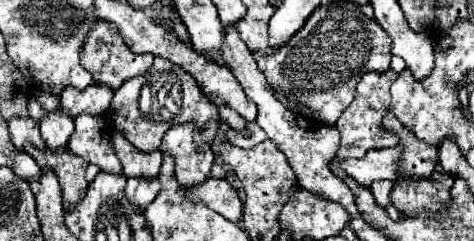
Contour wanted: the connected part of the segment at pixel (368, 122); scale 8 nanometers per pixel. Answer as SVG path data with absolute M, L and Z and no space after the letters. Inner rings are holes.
M394 71L362 75L362 79L356 87L354 101L344 109L344 113L340 115L340 119L336 123L336 127L342 135L342 143L340 143L336 157L340 157L340 159L362 157L368 149L384 149L384 147L398 145L398 137L382 127L382 117L388 113L388 105L390 105L390 85L396 81L396 77L398 75Z

